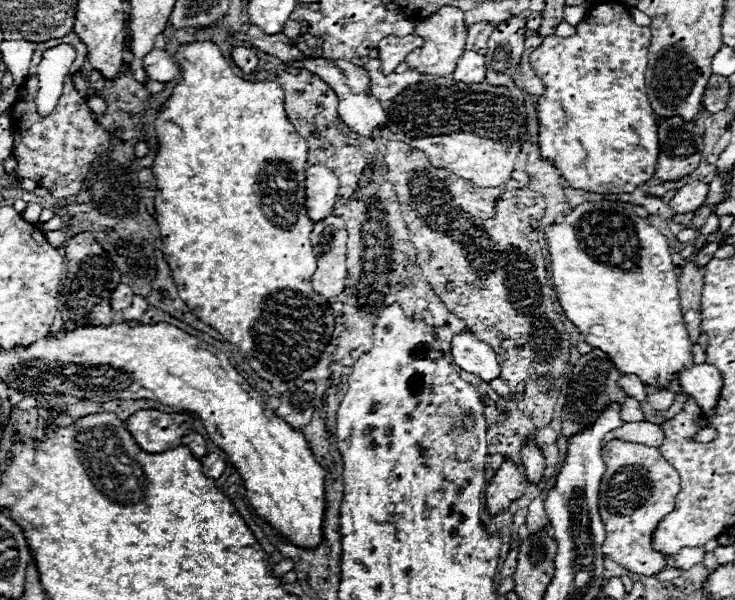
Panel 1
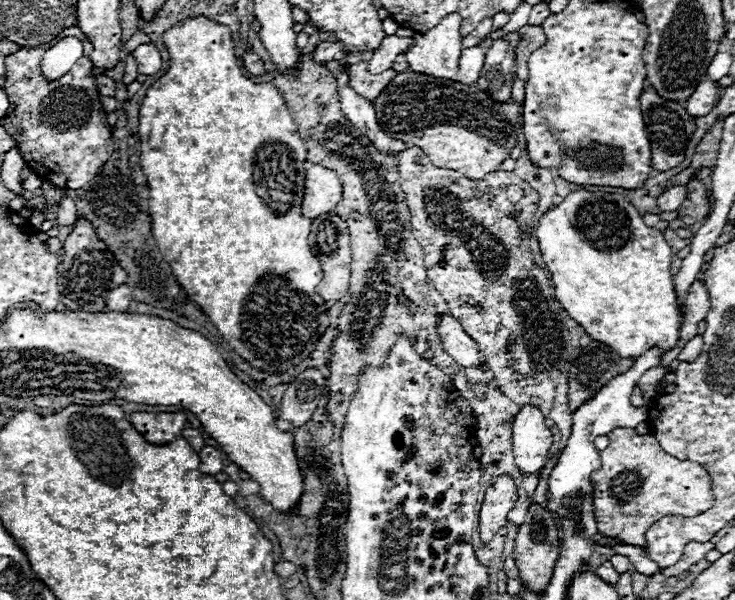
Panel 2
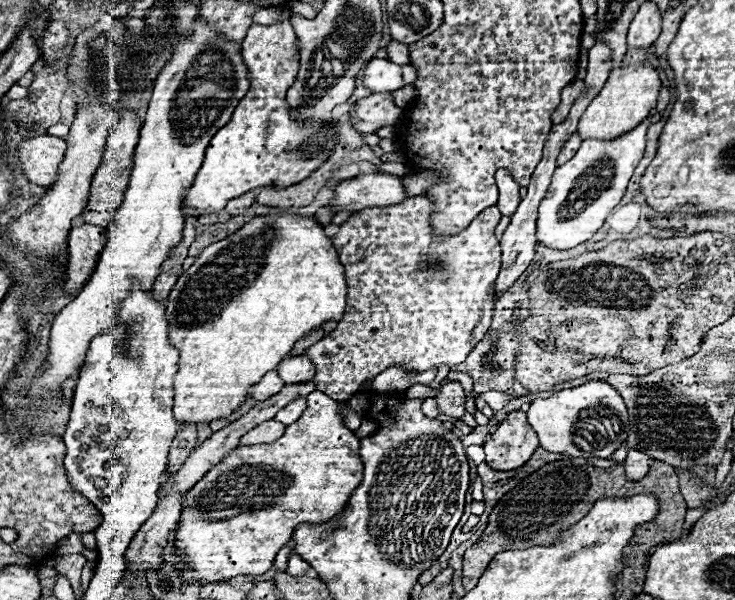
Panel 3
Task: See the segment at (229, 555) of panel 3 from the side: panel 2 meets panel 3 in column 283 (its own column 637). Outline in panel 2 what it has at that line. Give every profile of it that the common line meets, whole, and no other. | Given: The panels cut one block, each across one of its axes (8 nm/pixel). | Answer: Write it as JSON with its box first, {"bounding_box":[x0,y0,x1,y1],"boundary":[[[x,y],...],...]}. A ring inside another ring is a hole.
{"bounding_box":[592,428,714,548],"boundary":[[[616,428],[608,434],[610,444],[600,452],[602,468],[592,474],[594,482],[594,512],[598,530],[602,536],[616,540],[618,544],[632,544],[646,548],[646,530],[662,516],[698,516],[712,508],[714,496],[710,490],[710,478],[704,468],[688,460],[676,460],[662,450],[654,436],[638,436],[634,428]]]}

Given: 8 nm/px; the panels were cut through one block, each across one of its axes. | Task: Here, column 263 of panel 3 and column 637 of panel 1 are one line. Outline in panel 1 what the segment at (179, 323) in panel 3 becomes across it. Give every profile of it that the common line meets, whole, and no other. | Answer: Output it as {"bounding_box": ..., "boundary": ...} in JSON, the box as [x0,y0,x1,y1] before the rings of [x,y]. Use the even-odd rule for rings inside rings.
{"bounding_box":[544,200,694,392],"boundary":[[[618,200],[580,204],[564,216],[562,224],[548,226],[544,234],[550,248],[550,270],[558,302],[592,348],[608,352],[622,374],[636,374],[642,384],[654,392],[666,390],[674,374],[678,376],[680,370],[694,366],[692,342],[684,328],[680,294],[676,288],[678,276],[670,260],[670,246],[658,228],[634,214],[632,204]]]}

